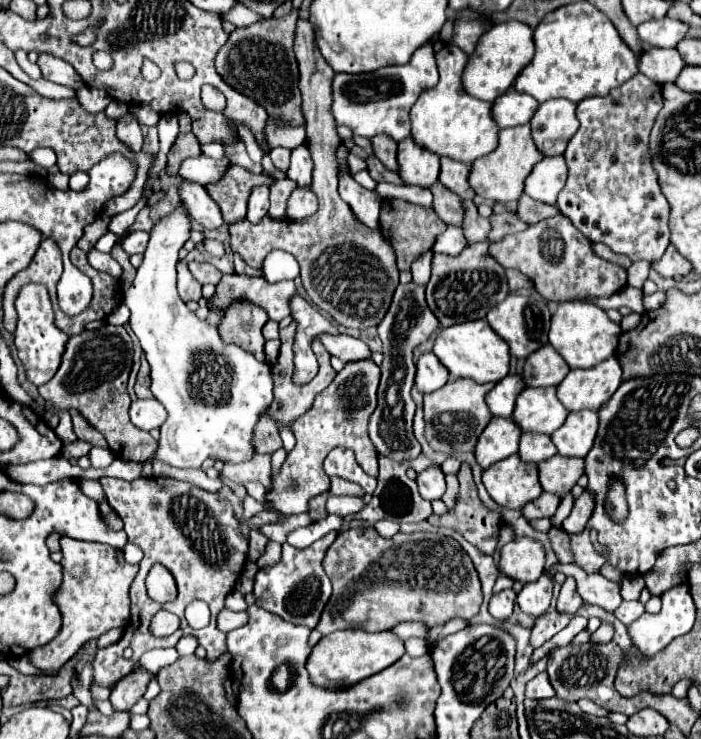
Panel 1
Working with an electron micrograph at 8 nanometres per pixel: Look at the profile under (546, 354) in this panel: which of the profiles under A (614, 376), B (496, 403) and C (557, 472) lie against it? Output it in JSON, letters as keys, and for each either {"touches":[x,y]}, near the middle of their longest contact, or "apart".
{"A":{"touches":[564,377]},"B":{"touches":[524,380]},"C":"apart"}

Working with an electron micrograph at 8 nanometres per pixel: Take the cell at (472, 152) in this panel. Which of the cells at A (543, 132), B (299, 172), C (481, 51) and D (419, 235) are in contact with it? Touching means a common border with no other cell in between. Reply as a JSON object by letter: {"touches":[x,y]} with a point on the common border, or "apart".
{"A":"apart","B":"apart","C":{"touches":[466,90]},"D":"apart"}

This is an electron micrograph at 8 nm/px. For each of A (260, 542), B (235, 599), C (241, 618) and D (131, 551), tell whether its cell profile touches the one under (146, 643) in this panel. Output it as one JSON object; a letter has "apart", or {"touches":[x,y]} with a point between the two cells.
{"A":{"touches":[247,547]},"B":{"touches":[226,598]},"C":{"touches":[216,622]},"D":{"touches":[139,548]}}

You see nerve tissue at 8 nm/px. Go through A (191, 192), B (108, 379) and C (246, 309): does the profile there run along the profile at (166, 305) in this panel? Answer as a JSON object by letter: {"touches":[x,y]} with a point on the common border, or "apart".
{"A":{"touches":[187,209]},"B":{"touches":[154,452]},"C":{"touches":[239,345]}}

